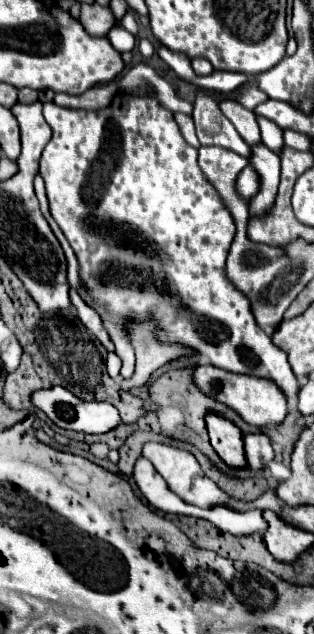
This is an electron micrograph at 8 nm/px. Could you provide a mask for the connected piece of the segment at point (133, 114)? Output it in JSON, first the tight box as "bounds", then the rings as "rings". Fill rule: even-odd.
{"bounds":[40,94,298,398],"rings":[[[116,94],[116,98],[112,100],[112,104],[104,110],[98,112],[82,112],[82,110],[68,110],[68,108],[60,108],[54,102],[44,102],[44,120],[50,124],[52,128],[52,140],[48,142],[42,158],[40,158],[40,174],[46,182],[46,192],[48,192],[48,200],[50,200],[50,212],[52,218],[58,222],[60,230],[64,232],[64,236],[68,238],[70,246],[74,248],[74,254],[78,258],[80,264],[80,288],[78,294],[80,298],[84,298],[84,302],[88,306],[92,306],[98,316],[102,318],[102,324],[110,336],[110,340],[116,346],[116,354],[122,360],[122,378],[130,378],[132,370],[134,370],[134,348],[130,344],[130,336],[126,326],[130,322],[154,322],[156,330],[154,330],[154,338],[160,344],[184,344],[190,346],[194,350],[198,350],[210,364],[236,372],[236,374],[250,374],[250,376],[260,376],[260,378],[268,378],[274,380],[280,390],[288,396],[288,398],[296,398],[298,394],[298,380],[286,360],[286,354],[276,348],[272,344],[272,340],[266,336],[266,332],[256,324],[254,316],[252,316],[252,308],[250,308],[250,300],[232,286],[232,282],[226,278],[226,256],[230,250],[230,242],[234,238],[234,220],[228,212],[228,208],[224,208],[224,202],[220,200],[220,194],[212,188],[212,184],[206,180],[206,176],[200,172],[198,166],[198,150],[192,148],[180,134],[176,122],[174,122],[174,114],[166,108],[158,108],[158,100],[154,96],[128,96],[128,94]],[[138,266],[140,274],[136,274],[132,268]]]}

